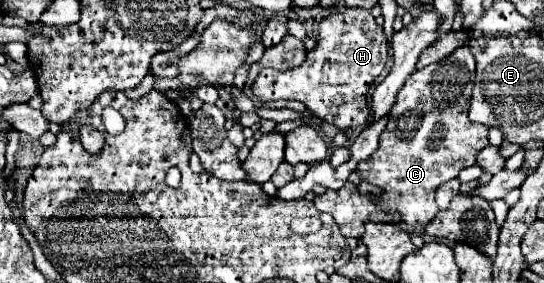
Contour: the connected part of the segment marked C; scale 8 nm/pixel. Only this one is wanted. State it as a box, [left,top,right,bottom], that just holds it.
[357,47,489,229]

